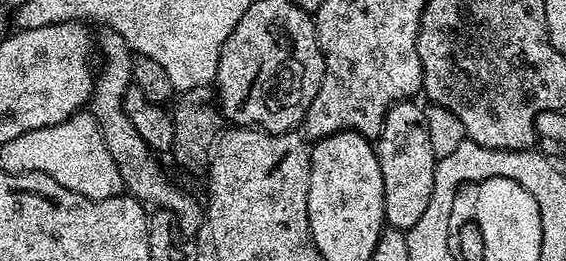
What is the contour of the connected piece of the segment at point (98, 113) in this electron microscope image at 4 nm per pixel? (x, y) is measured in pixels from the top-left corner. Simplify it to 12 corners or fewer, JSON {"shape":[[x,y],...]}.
{"shape":[[97,34],[103,65],[88,109],[139,201],[169,211],[183,234],[204,209],[154,158],[122,110],[134,66],[126,38]]}

